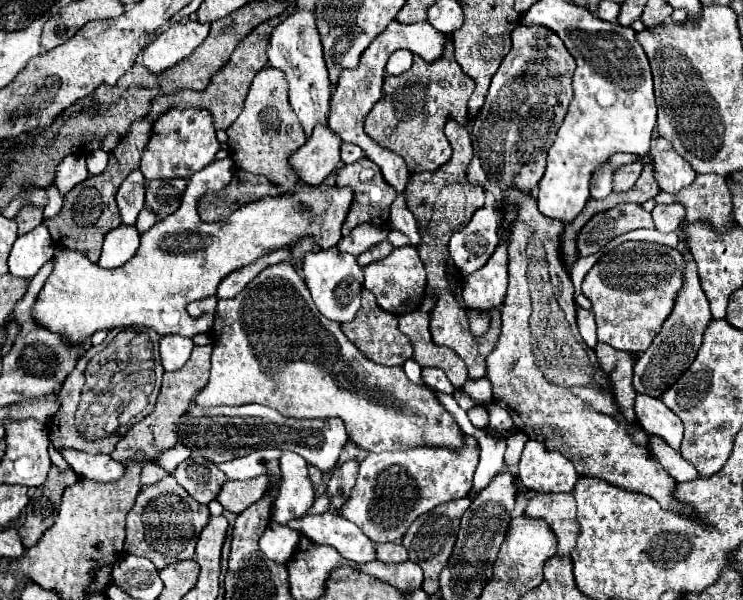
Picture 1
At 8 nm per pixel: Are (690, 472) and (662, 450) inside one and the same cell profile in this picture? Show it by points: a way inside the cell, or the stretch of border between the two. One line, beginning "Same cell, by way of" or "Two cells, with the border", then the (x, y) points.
Same cell, by way of (676, 463)

